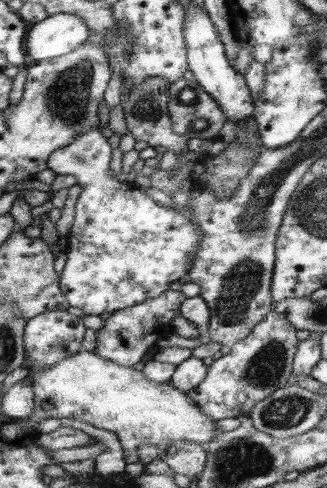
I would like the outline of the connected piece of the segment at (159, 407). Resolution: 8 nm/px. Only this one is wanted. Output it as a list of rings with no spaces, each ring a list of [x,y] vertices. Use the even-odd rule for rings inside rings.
[[[79,351],[71,357],[59,361],[53,367],[32,371],[34,411],[32,417],[22,421],[20,426],[30,428],[42,422],[44,419],[69,417],[78,419],[116,433],[119,442],[123,447],[123,457],[126,463],[136,463],[140,460],[138,447],[142,443],[152,443],[158,445],[165,440],[191,441],[204,446],[210,444],[211,439],[215,439],[220,431],[216,428],[216,420],[213,420],[186,391],[169,385],[168,383],[154,383],[145,376],[143,371],[138,371],[132,367],[118,365],[117,362],[108,361],[94,352]]]

